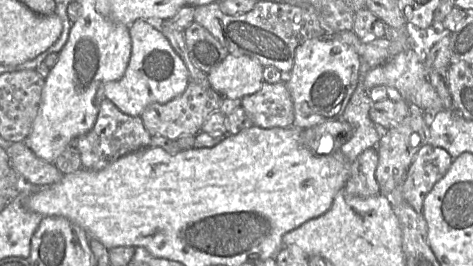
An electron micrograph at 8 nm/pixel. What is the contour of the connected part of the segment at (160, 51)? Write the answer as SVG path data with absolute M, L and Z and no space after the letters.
M137 19L128 26L131 38L131 56L124 76L107 82L104 96L120 111L130 116L141 116L151 103L167 103L182 94L188 86L190 76L182 58L169 40L145 19Z

